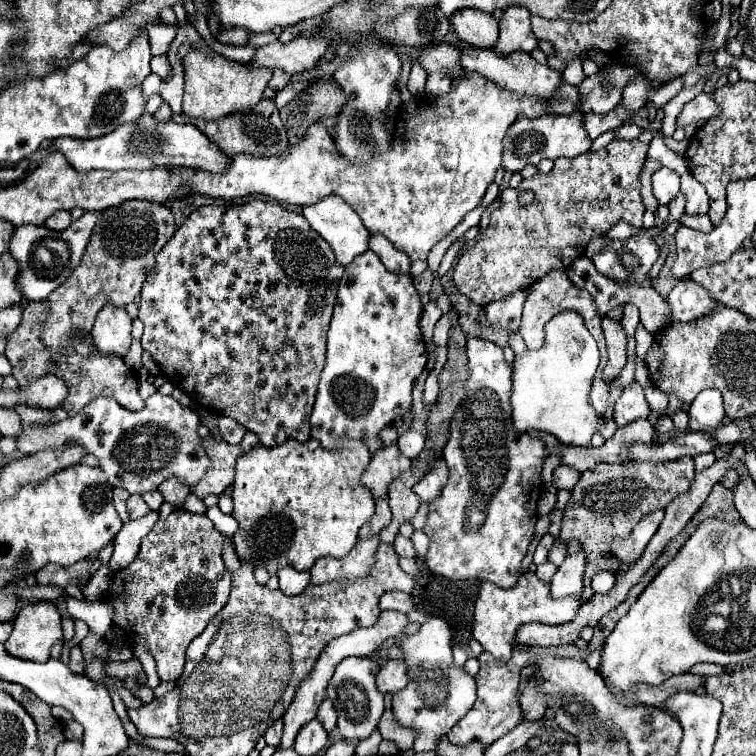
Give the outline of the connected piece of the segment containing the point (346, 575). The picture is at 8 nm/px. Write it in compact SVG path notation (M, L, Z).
M371 535L369 539L357 539L355 547L343 559L317 559L311 567L311 583L327 583L339 579L357 579L363 577L375 557L379 545L379 535Z

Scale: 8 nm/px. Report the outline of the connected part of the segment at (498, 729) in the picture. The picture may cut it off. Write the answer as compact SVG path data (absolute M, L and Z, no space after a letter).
M515 647L513 657L505 663L493 659L491 653L481 653L479 663L481 669L475 677L477 681L477 701L473 709L453 727L449 733L449 741L453 745L467 745L471 741L481 741L485 747L489 747L493 741L509 733L519 721L521 721L521 707L517 699L517 687L519 687L519 671L533 663L535 655L525 647Z

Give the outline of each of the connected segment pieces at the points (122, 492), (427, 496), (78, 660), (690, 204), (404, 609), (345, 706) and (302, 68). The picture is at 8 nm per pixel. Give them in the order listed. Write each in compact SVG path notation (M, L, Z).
M115 487L115 489L113 489L115 509L117 509L117 513L119 513L119 517L121 517L123 523L129 521L129 515L127 515L127 509L125 509L125 501L127 501L127 499L129 499L129 491L127 491L127 489L123 489L123 487Z
M439 457L439 459L437 459L437 463L433 465L431 473L429 473L429 475L425 475L425 477L423 477L423 481L419 481L419 483L415 485L415 489L413 489L413 491L417 493L417 497L421 499L421 503L429 503L429 501L433 501L433 499L437 499L437 497L439 497L441 489L445 487L447 477L449 477L447 463L445 463L445 459L443 459L443 457Z
M75 645L73 649L71 649L71 661L69 661L69 669L73 671L73 673L83 673L83 657L81 657L81 649L79 649L79 645Z
M691 173L681 175L681 191L687 195L687 215L707 215L709 211L709 197L705 189L691 177Z
M391 591L385 593L379 601L381 611L401 611L401 613L409 613L413 609L413 599L407 593L401 591Z
M347 657L337 665L333 679L329 681L327 687L327 697L333 701L337 713L339 713L339 731L343 739L357 743L361 739L367 739L379 725L381 715L383 715L383 693L375 685L375 675L379 671L379 663L369 657L359 657L351 659Z
M297 37L289 43L275 41L271 45L263 45L257 49L255 59L249 67L281 67L283 71L297 75L313 69L313 65L319 63L321 55L327 51L329 41L323 37Z

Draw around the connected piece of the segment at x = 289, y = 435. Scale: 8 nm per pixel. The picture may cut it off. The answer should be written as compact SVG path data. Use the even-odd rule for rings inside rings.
M253 199L243 205L205 205L195 209L185 223L173 235L173 241L165 245L161 253L157 253L157 265L153 273L145 279L141 291L141 305L139 305L139 319L143 321L143 337L141 345L145 351L153 355L161 373L181 391L185 391L191 401L209 413L221 417L227 415L235 419L245 429L253 431L259 441L267 447L281 445L283 441L295 439L305 443L309 439L309 417L315 401L315 391L319 383L319 373L325 365L325 341L327 329L333 313L333 305L337 299L337 281L343 277L343 267L335 263L335 255L331 247L311 229L307 219L301 213L293 213L279 203L269 203L261 199Z

